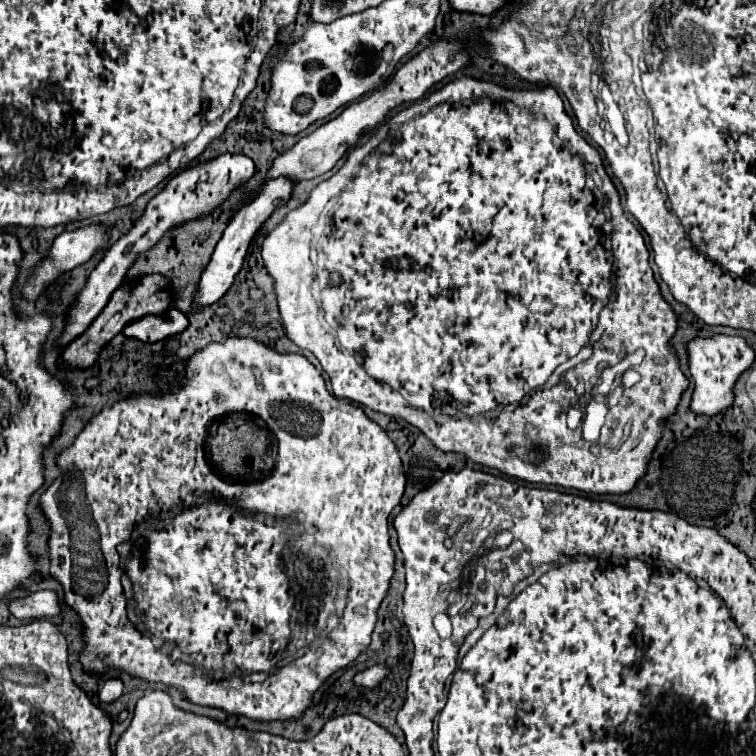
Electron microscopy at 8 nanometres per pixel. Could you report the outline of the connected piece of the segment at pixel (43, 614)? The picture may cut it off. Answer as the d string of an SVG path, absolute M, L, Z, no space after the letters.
M39 590L27 598L11 600L9 610L19 620L53 618L53 616L59 616L63 612L61 604L59 604L59 596L55 590Z

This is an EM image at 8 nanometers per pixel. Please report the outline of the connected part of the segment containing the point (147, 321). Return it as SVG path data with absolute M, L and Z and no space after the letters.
M171 308L167 316L145 316L141 320L131 322L123 330L123 334L131 338L139 338L143 342L159 342L169 336L181 334L183 330L187 330L187 326L189 326L187 316L177 308Z

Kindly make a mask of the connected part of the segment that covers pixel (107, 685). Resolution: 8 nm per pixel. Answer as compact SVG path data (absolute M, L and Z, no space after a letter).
M97 678L97 696L101 702L113 702L123 694L121 678Z

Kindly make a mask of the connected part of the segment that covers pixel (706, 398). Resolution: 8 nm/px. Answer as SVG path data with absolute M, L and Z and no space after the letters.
M715 334L711 338L693 338L687 342L687 354L689 354L689 372L693 376L695 388L691 394L691 412L703 418L715 418L723 414L729 406L733 406L735 400L735 384L737 378L751 368L755 362L755 352L747 344L745 338L737 336L725 336Z

